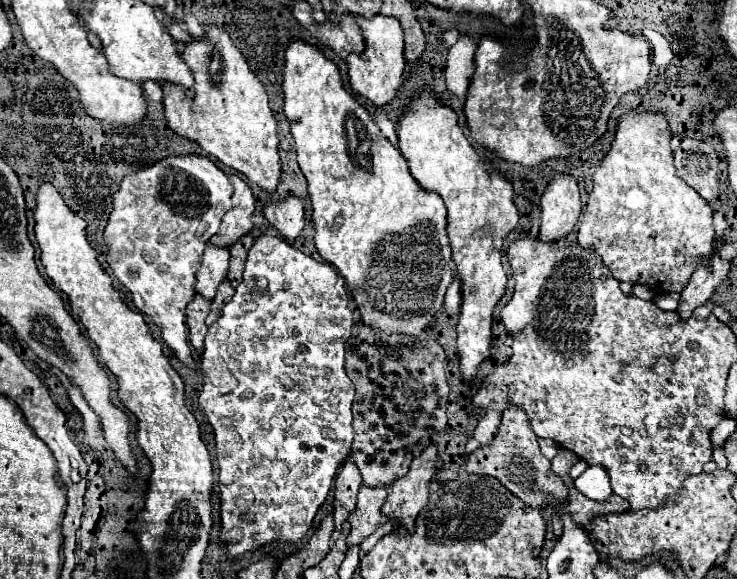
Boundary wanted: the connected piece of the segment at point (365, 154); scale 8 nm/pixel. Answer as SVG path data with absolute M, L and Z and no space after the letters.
M290 38L284 58L284 112L294 136L298 166L308 180L318 254L322 260L334 264L346 280L362 314L362 322L372 324L376 334L404 334L402 342L412 344L442 308L446 288L456 270L448 242L444 200L414 180L408 162L404 162L404 154L382 136L366 106L344 88L338 66L318 46Z

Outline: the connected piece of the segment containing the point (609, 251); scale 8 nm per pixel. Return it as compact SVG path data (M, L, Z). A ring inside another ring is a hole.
M630 110L620 116L612 146L596 166L594 188L586 200L586 210L578 226L578 244L594 248L616 280L646 284L655 293L681 293L690 274L708 254L712 254L714 246L712 208L692 186L678 178L670 140L672 134L664 112Z

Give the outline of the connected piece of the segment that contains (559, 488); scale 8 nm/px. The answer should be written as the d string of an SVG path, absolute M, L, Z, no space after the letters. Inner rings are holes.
M510 406L502 412L502 422L494 440L488 446L474 450L468 456L464 468L468 474L488 474L498 478L510 492L514 492L528 506L528 510L554 506L562 500L568 500L568 490L562 478L550 470L550 460L542 456L538 438L530 428L526 412L520 406Z

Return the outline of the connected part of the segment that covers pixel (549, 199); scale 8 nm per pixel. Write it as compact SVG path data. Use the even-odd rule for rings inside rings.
M556 174L546 186L540 206L540 240L562 240L566 234L570 234L582 212L576 178L570 174Z

